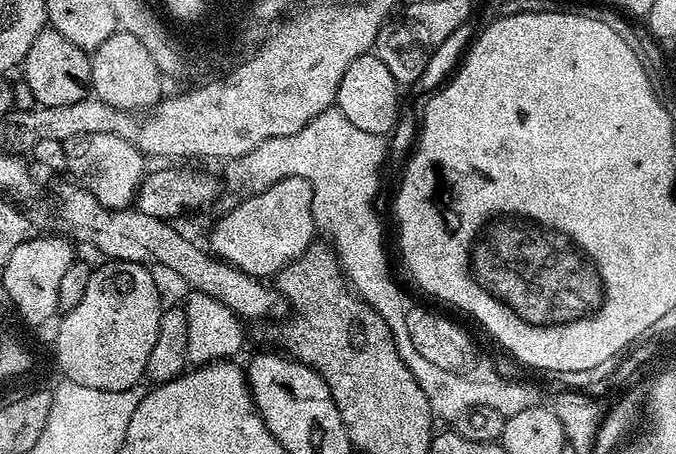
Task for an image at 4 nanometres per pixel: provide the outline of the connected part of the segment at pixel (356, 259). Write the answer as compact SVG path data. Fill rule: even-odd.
M335 106L322 110L318 118L314 118L298 134L286 134L282 138L263 140L250 154L240 156L236 160L227 161L223 179L226 188L232 192L254 193L266 190L269 184L278 182L282 178L297 176L306 178L314 190L314 222L317 233L328 235L327 243L336 253L336 261L340 264L340 271L344 279L354 289L357 296L369 304L390 326L392 337L396 343L396 352L406 362L410 374L418 382L430 402L433 413L448 422L455 421L470 406L490 406L498 410L505 418L518 414L527 408L538 408L545 403L544 396L532 384L519 384L516 380L507 380L498 369L492 365L488 356L483 356L476 349L476 344L455 324L444 316L435 316L427 312L420 304L415 304L402 289L396 285L392 272L388 269L388 256L384 253L384 228L372 209L376 200L376 191L380 188L380 167L386 156L385 137L378 134L366 134L366 130L358 130Z

